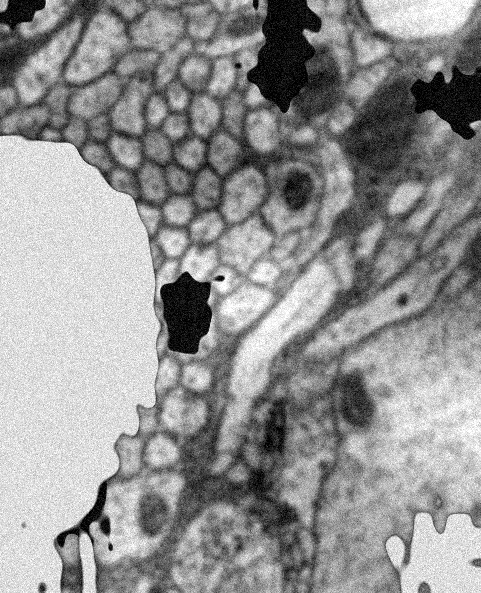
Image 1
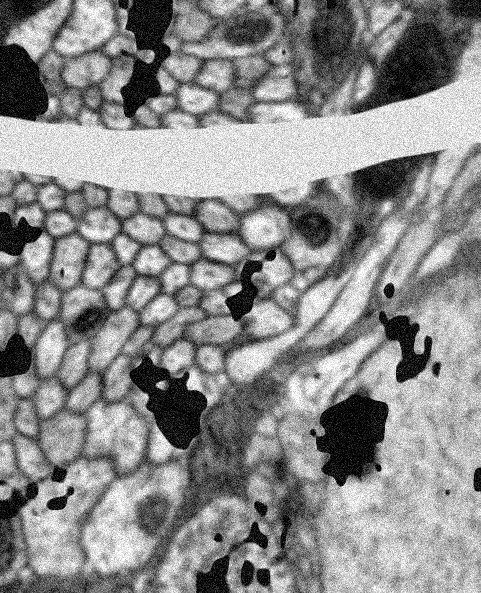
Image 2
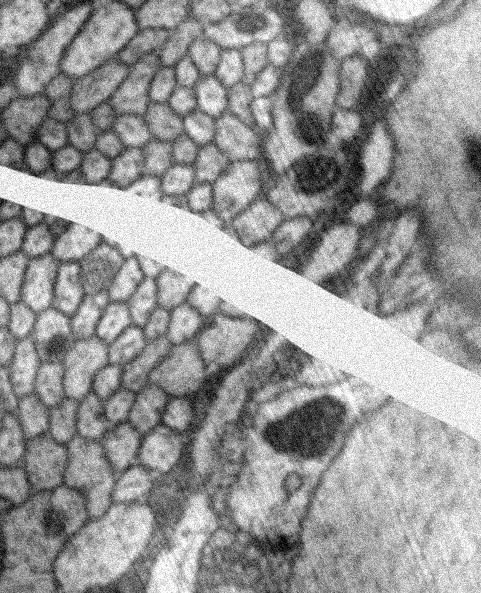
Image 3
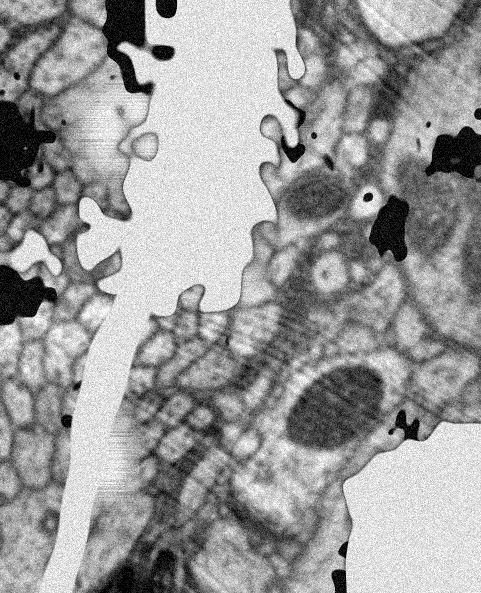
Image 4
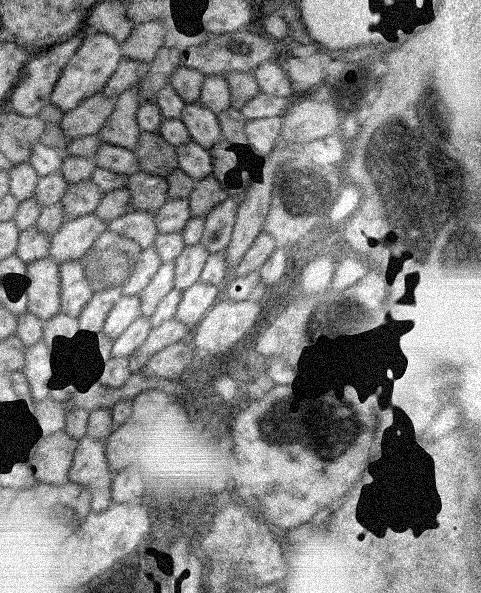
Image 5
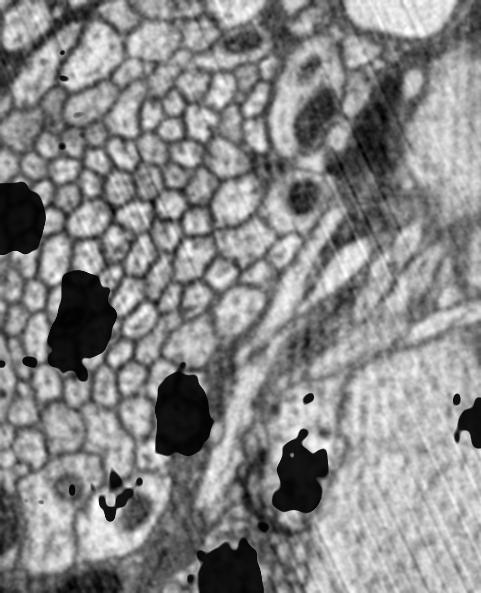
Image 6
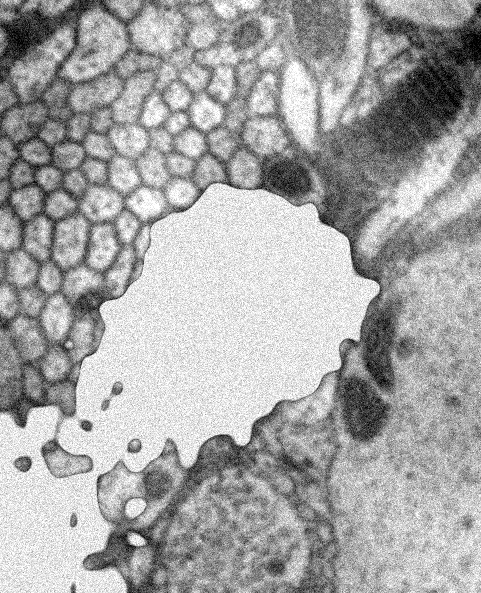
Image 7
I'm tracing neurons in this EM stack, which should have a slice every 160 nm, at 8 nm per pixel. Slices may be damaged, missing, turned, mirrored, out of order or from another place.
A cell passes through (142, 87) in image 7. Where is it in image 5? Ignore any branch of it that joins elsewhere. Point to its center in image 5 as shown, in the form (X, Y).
(122, 129)

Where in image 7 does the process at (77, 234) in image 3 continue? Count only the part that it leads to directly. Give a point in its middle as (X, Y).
(100, 204)

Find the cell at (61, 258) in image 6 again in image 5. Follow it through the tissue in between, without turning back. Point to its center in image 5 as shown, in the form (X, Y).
(44, 287)

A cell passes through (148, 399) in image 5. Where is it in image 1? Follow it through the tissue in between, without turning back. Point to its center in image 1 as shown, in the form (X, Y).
(166, 374)

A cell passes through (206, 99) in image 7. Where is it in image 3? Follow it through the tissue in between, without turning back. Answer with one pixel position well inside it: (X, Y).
(211, 94)

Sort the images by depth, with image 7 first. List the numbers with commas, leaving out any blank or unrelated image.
7, 2, 1, 6, 3, 4, 5

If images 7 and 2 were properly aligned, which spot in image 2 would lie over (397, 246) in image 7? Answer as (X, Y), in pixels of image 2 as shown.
(387, 273)

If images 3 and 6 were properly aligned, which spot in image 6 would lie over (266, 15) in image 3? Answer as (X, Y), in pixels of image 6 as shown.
(257, 34)

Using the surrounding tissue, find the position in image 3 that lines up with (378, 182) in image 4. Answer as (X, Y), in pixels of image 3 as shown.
(376, 152)

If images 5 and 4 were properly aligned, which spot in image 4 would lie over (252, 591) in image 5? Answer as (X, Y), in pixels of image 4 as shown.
(241, 584)

